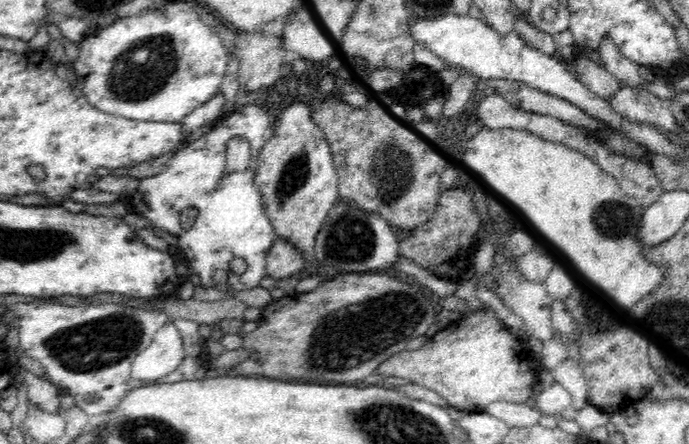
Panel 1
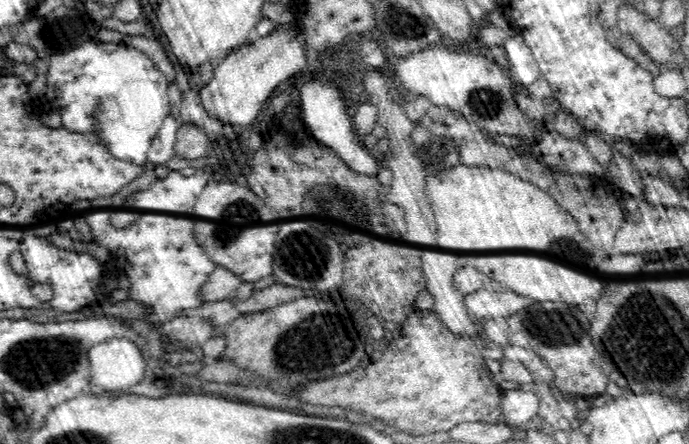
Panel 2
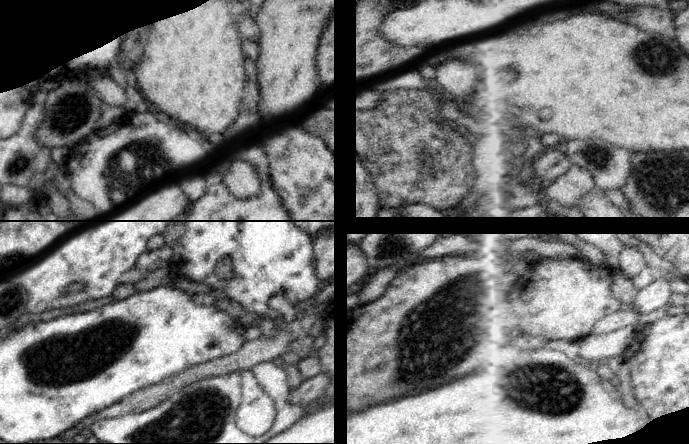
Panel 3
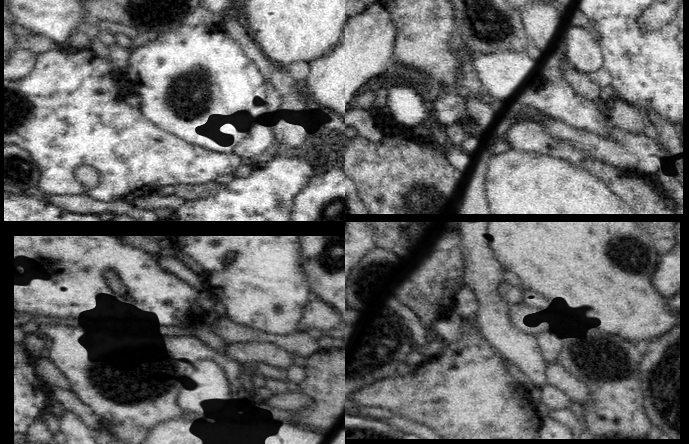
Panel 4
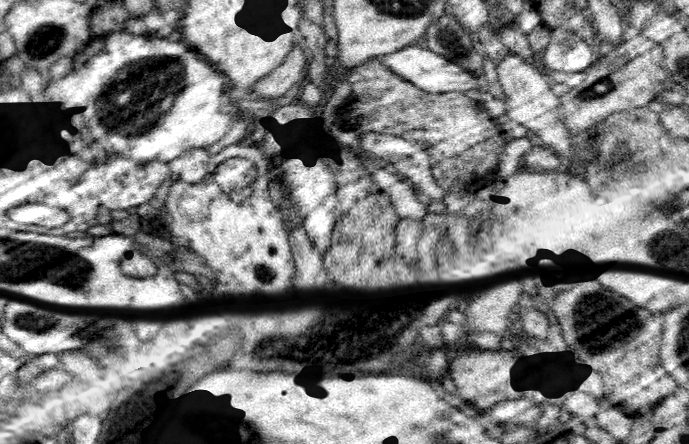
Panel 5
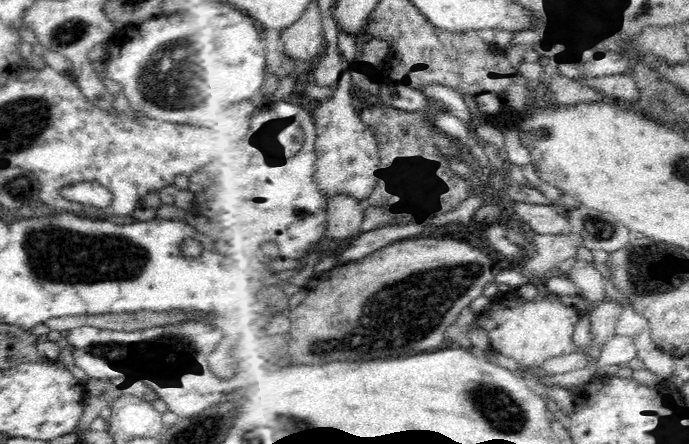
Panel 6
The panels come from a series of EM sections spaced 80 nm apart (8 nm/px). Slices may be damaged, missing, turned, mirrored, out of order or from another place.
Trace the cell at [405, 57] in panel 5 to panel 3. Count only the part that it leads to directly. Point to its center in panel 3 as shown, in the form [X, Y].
[459, 18]

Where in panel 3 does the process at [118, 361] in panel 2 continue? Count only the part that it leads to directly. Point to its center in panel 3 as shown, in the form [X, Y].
[255, 416]

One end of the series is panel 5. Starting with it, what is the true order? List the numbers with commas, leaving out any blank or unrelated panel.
5, 6, 3, 1, 4, 2

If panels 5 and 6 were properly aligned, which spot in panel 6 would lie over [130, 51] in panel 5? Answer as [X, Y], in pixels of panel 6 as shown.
[165, 33]

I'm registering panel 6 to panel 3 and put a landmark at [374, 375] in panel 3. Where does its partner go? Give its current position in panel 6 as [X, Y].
[335, 329]

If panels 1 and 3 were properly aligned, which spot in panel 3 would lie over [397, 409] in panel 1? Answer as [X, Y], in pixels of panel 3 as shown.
[511, 366]

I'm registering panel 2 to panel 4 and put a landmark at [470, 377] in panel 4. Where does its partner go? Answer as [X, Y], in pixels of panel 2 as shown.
[425, 365]

